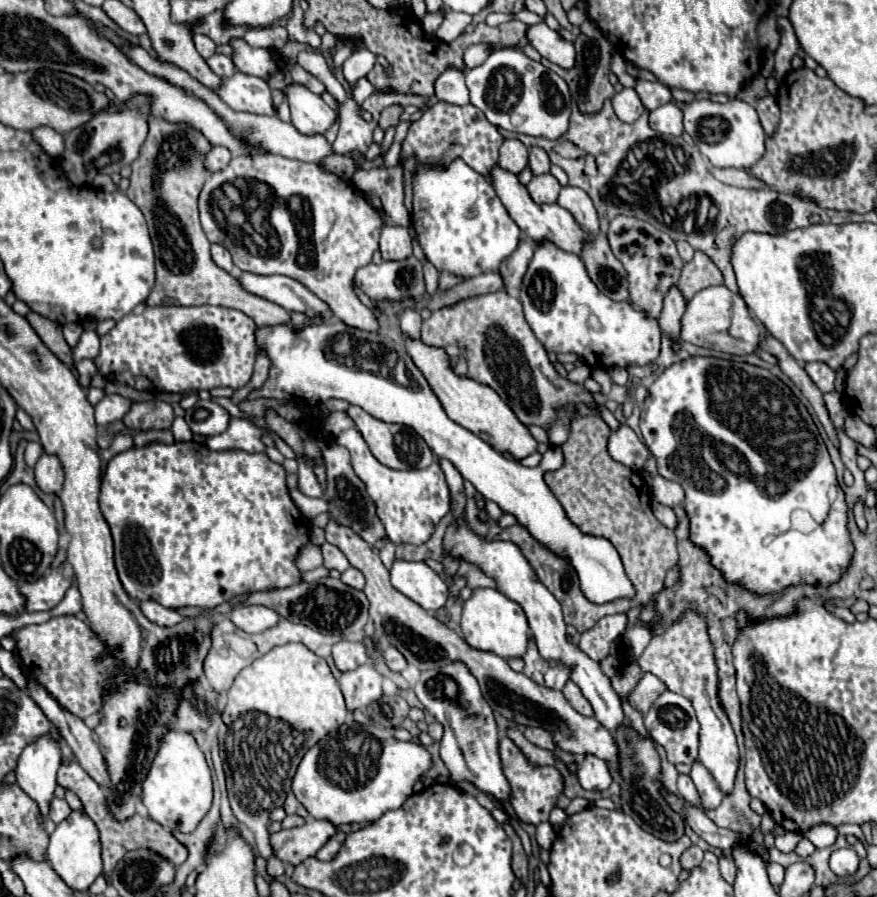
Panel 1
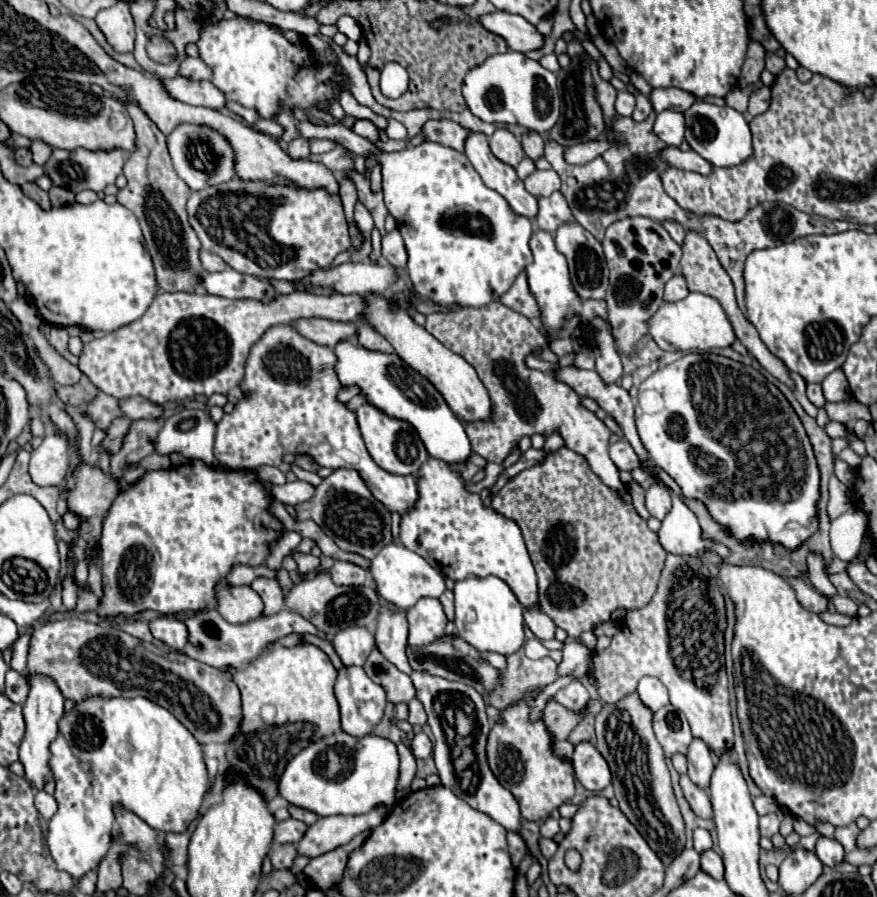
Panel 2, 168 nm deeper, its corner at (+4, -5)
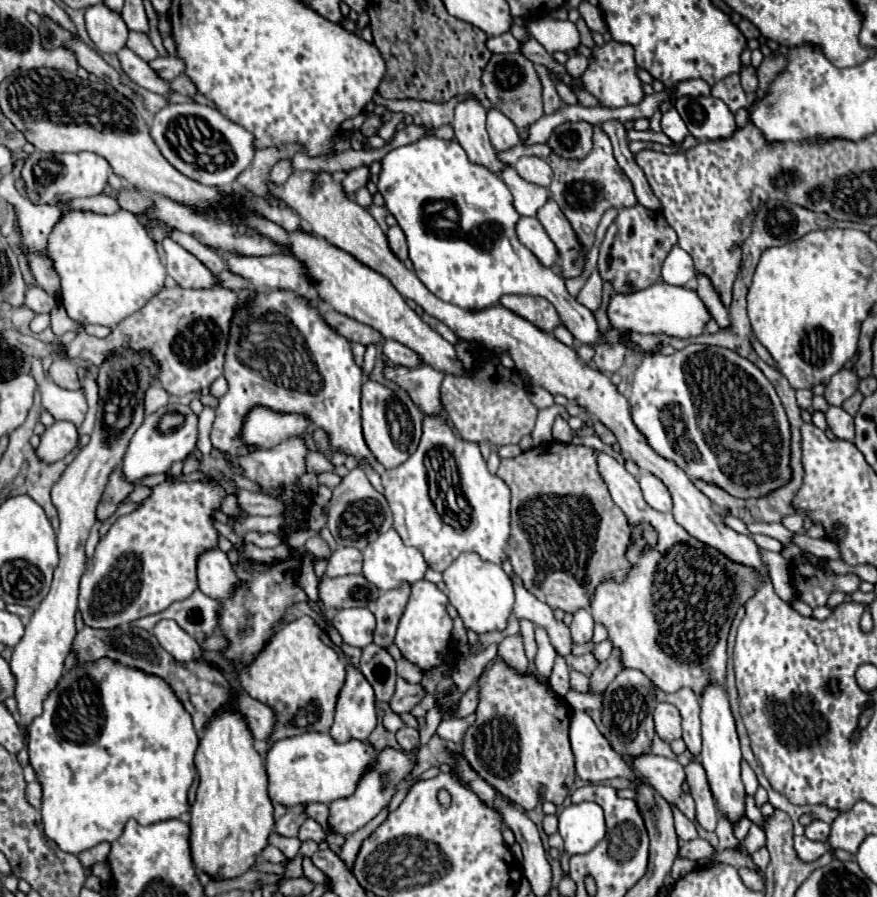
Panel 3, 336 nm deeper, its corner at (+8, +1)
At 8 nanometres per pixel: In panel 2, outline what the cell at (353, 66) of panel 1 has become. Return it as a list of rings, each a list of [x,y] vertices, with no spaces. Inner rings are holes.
[[[388,63],[380,75],[380,89],[386,97],[398,99],[408,89],[408,73],[398,63]]]

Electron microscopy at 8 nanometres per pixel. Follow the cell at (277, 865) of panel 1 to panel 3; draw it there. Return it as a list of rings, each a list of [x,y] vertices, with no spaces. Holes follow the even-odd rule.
[[[298,805],[294,809],[288,809],[288,813],[276,821],[276,835],[282,837],[298,837],[298,829],[304,823],[306,815],[304,815],[304,805]]]

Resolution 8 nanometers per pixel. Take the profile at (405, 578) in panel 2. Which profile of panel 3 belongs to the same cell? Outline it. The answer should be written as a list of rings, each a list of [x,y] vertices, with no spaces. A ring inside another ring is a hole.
[[[394,529],[382,533],[376,541],[372,541],[372,543],[364,549],[364,571],[362,571],[362,575],[364,575],[372,585],[376,585],[380,591],[396,589],[396,587],[400,587],[400,583],[412,585],[412,583],[424,579],[426,569],[428,569],[428,565],[426,565],[422,553],[420,553],[416,547],[404,545],[404,541],[400,539],[400,535],[398,535]]]

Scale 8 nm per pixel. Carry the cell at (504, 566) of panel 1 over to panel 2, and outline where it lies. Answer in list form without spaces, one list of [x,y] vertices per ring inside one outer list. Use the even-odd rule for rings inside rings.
[[[430,457],[416,473],[416,487],[418,487],[418,499],[416,503],[402,515],[400,521],[400,535],[398,541],[412,549],[414,553],[418,553],[420,557],[424,557],[436,571],[440,571],[442,575],[460,581],[466,579],[468,575],[474,577],[486,577],[486,575],[496,575],[502,581],[506,581],[510,585],[510,589],[514,591],[514,595],[518,597],[518,601],[524,607],[534,607],[536,605],[536,593],[538,593],[538,583],[536,583],[536,573],[532,567],[532,561],[528,557],[520,527],[516,521],[504,517],[502,513],[498,513],[492,507],[486,507],[482,497],[478,493],[470,493],[466,489],[466,483],[460,475],[460,471],[454,471],[450,463]]]

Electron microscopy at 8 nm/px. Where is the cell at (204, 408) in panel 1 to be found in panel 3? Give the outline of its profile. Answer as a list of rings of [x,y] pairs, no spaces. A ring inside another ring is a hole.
[[[170,403],[170,405],[162,407],[160,411],[146,415],[146,419],[138,427],[138,431],[134,433],[134,437],[126,449],[126,455],[122,461],[122,471],[124,471],[126,479],[132,483],[138,483],[144,475],[150,475],[150,473],[166,473],[174,461],[184,461],[196,449],[196,443],[198,443],[198,415],[188,405]],[[164,413],[182,413],[184,423],[170,433],[162,433],[158,429],[158,423]]]

